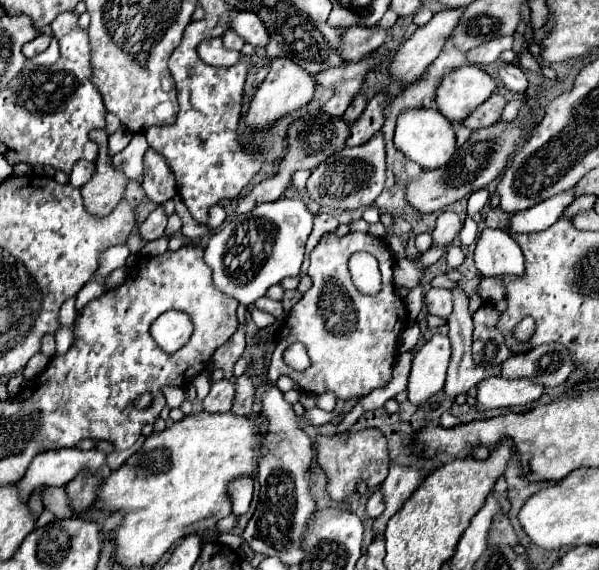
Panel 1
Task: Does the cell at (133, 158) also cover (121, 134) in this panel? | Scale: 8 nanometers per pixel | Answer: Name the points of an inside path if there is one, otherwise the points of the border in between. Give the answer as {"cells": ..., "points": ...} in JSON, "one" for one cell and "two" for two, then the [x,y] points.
{"cells":"two","points":[[111,160],[117,152],[127,147],[127,144],[129,144],[134,135]]}

